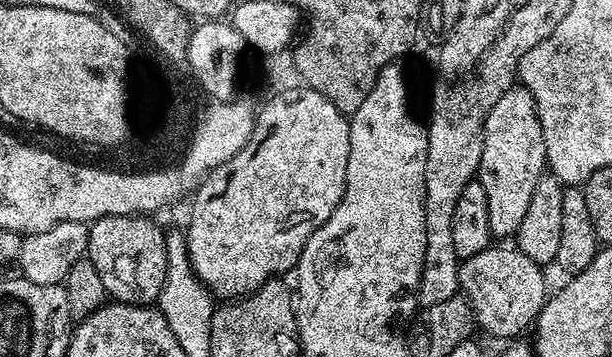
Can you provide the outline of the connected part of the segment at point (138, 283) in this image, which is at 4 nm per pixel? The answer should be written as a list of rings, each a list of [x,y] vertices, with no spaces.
[[[148,215],[107,216],[92,221],[89,227],[89,247],[87,258],[99,270],[106,293],[119,304],[152,305],[160,298],[164,279],[167,277],[166,233]]]

